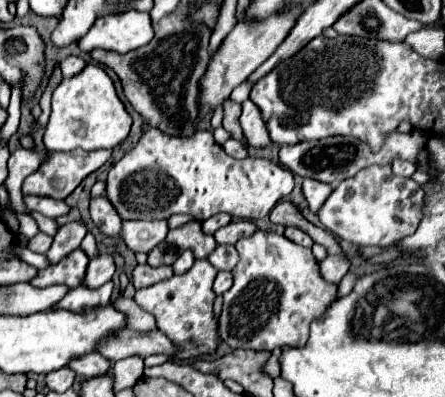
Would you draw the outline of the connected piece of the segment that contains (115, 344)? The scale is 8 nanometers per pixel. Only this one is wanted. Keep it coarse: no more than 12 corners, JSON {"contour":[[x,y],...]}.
{"contour":[[121,330],[97,348],[107,360],[151,354],[175,356],[161,334]]}

